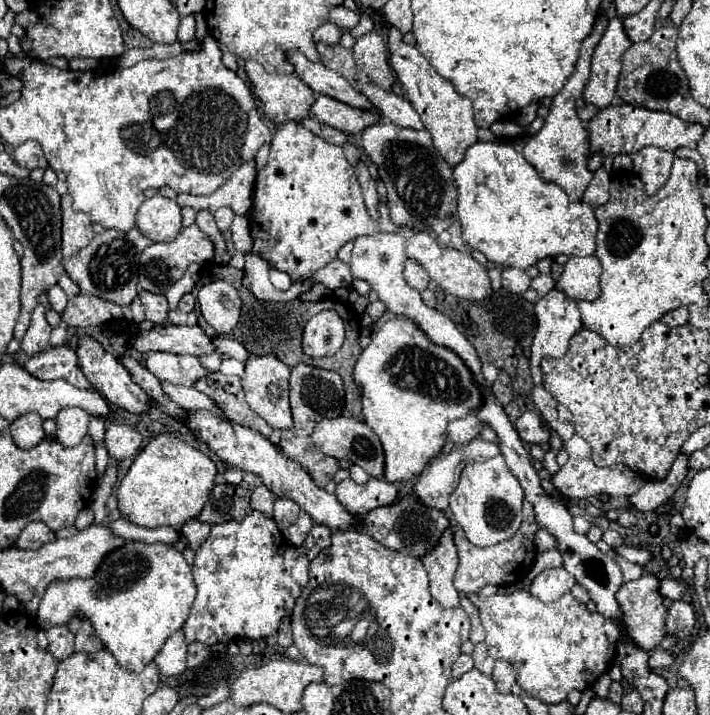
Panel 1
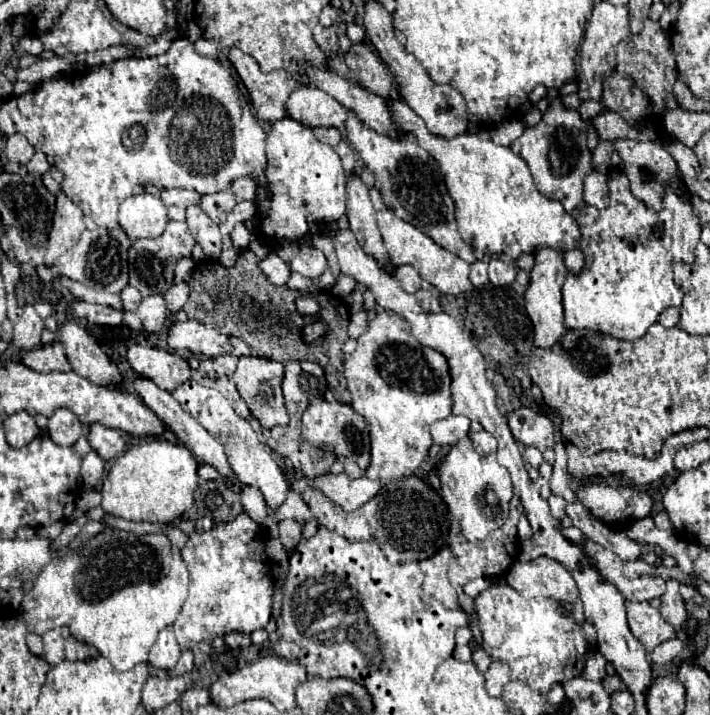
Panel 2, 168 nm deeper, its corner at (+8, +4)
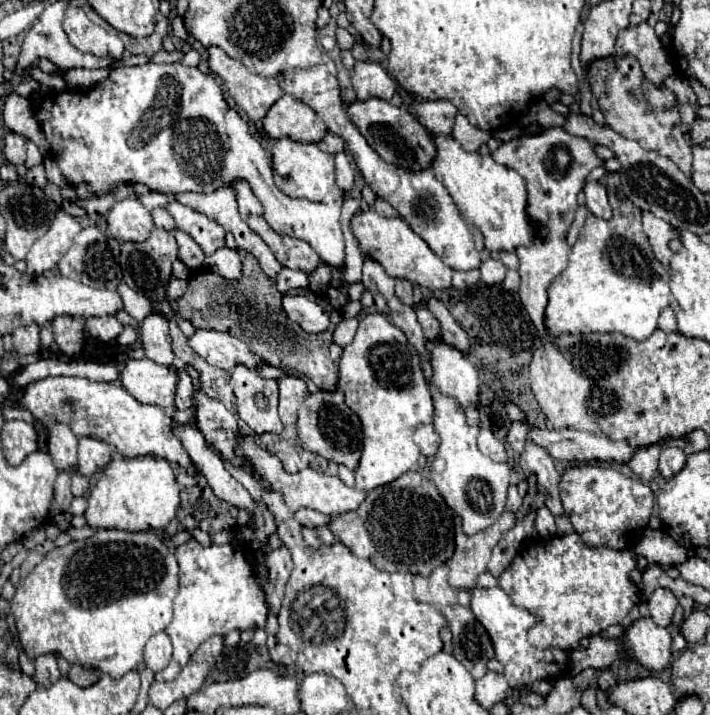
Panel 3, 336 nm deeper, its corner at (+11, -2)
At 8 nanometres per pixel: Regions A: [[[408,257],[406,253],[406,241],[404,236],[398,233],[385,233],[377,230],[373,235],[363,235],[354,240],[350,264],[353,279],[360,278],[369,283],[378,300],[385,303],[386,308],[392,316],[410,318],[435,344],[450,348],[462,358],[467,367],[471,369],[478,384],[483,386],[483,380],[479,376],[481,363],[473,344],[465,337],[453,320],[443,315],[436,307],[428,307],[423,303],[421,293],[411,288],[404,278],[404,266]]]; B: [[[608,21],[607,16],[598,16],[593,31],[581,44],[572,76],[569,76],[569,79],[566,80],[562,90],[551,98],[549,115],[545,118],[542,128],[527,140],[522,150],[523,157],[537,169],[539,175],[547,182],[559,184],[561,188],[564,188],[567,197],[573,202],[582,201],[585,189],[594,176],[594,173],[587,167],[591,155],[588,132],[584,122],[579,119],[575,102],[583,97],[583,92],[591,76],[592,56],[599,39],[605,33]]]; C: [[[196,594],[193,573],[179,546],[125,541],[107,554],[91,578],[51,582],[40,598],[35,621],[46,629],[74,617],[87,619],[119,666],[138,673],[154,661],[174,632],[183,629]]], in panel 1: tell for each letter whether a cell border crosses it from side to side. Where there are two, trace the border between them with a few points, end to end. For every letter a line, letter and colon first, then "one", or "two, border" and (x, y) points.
A: one
B: one
C: one

